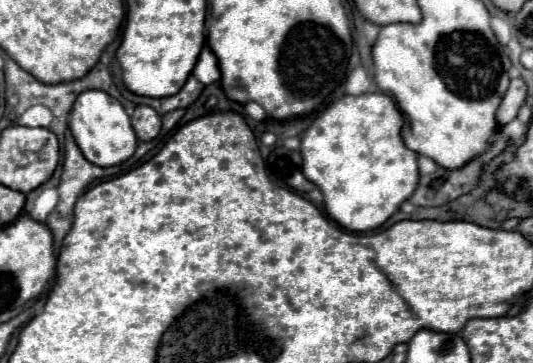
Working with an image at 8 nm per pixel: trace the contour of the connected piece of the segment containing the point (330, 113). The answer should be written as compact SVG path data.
M385 94L343 96L319 114L301 140L305 176L323 192L327 214L349 232L371 232L381 228L399 206L415 192L419 174L437 170L431 158L411 152L401 138L403 114Z

